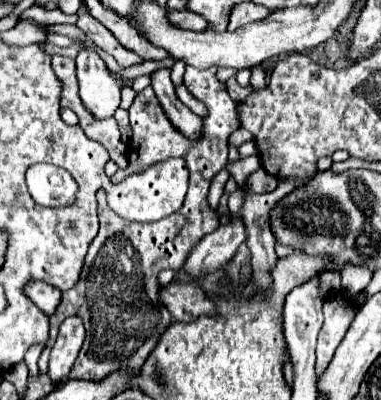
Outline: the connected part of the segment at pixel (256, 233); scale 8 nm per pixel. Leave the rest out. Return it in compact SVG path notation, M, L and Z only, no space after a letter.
M282 179L282 182L279 182L277 188L270 192L264 194L248 193L246 191L246 197L244 197L244 205L240 209L240 217L244 219L246 223L246 233L248 233L248 249L250 249L250 263L252 263L252 285L256 289L268 289L270 287L270 265L276 263L276 251L274 251L274 235L270 231L270 211L272 207L276 205L285 195L290 193L294 188L294 184L290 181Z

